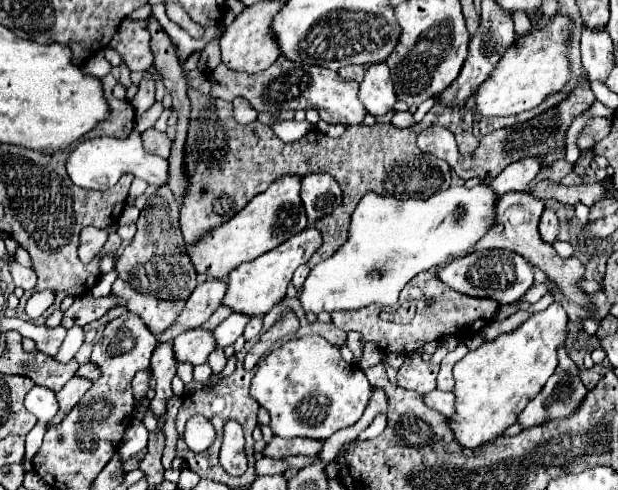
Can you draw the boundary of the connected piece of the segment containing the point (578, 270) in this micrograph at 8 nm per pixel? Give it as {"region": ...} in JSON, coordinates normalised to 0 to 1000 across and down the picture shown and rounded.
{"region":[[[820,394],[814,398],[807,410],[804,410],[804,422],[801,422],[801,455],[798,463],[765,500],[765,512],[775,512],[775,508],[824,508],[824,512],[833,512],[840,520],[846,520],[853,533],[859,533],[866,545],[872,545],[875,553],[882,553],[882,561],[895,573],[895,582],[911,598],[917,602],[930,622],[940,622],[943,631],[950,635],[963,635],[963,627],[956,622],[956,614],[947,606],[947,598],[930,582],[930,573],[943,569],[943,537],[934,529],[934,524],[921,524],[921,529],[908,529],[898,508],[892,500],[885,500],[875,480],[872,480],[872,443],[879,435],[879,410],[869,406],[869,402],[859,402],[853,394]]]}

